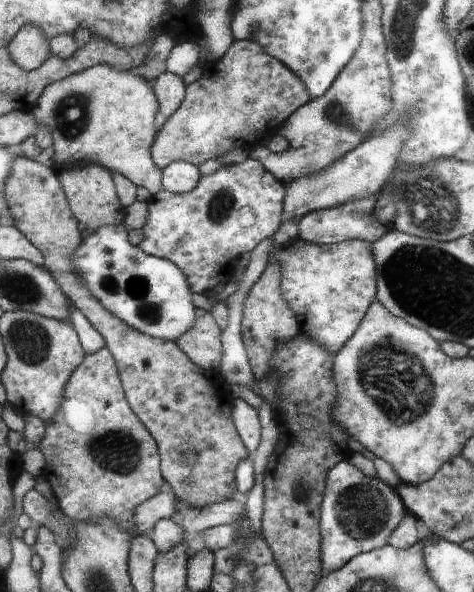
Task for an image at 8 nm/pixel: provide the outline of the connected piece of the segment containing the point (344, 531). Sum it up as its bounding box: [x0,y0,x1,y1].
[321,459,405,570]

